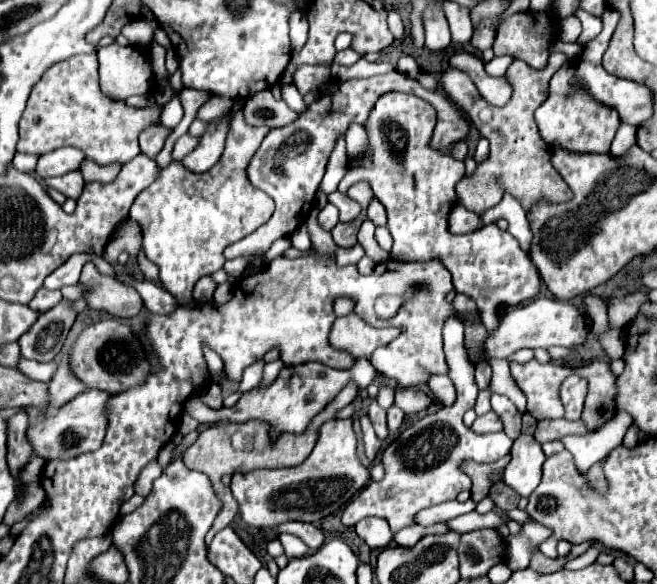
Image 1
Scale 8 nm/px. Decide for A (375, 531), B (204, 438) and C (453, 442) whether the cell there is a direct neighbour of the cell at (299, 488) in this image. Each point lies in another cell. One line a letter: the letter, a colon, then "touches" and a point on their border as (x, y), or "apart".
A: apart
B: touches (288, 466)
C: touches (357, 493)

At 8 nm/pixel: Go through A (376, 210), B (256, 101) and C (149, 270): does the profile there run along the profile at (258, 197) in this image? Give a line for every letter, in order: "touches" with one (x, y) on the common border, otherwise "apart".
A: apart
B: touches (251, 123)
C: touches (151, 262)

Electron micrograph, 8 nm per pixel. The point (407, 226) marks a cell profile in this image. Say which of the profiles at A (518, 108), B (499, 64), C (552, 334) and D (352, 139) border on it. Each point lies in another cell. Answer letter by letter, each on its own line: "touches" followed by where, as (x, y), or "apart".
A: touches (456, 190)
B: apart
C: touches (522, 302)
D: touches (367, 145)

